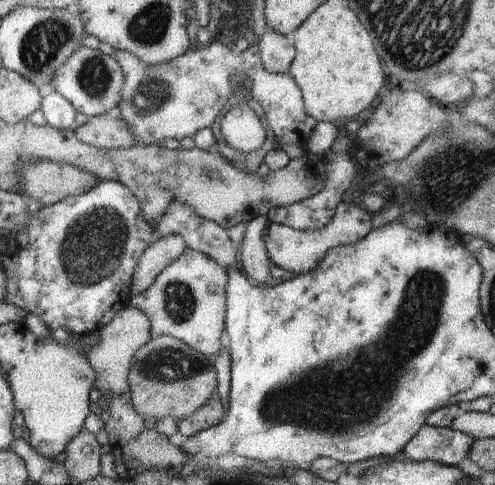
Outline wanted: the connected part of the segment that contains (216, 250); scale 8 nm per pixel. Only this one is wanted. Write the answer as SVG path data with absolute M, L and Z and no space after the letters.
M174 202L167 208L152 238L181 235L189 247L216 261L224 269L235 262L238 246L227 237L227 232L214 222L195 214L195 208L183 202Z

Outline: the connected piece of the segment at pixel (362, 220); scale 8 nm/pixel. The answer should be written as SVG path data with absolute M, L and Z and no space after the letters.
M341 199L341 202L335 207L335 216L331 217L329 224L325 224L319 230L300 231L280 224L267 223L262 233L262 239L263 246L267 251L267 258L269 258L271 264L288 272L305 274L315 270L315 266L319 264L327 250L331 250L335 246L355 244L355 242L359 242L361 238L367 236L371 230L372 214L359 209L356 204L349 203Z

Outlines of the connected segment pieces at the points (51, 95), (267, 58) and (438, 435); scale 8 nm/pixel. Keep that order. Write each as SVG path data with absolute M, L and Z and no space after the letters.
M47 91L42 98L40 110L46 119L45 124L62 131L76 130L77 110L75 110L75 105L67 100L66 96L61 96L55 91Z
M265 31L256 39L258 46L258 58L262 67L271 74L288 74L287 69L294 57L294 46L289 37L275 34L273 31Z
M423 424L419 432L403 447L409 461L431 461L443 466L457 467L467 458L474 438L451 428Z

